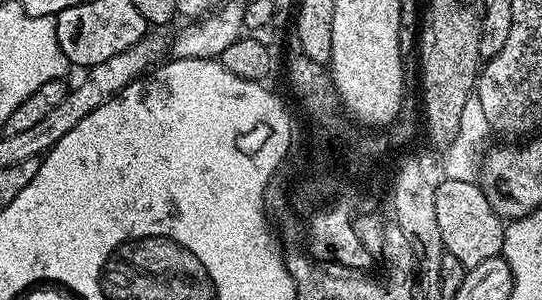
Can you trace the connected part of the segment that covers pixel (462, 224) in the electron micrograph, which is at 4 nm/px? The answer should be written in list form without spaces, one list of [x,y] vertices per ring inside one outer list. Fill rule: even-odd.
[[[459,180],[437,181],[436,222],[440,225],[440,238],[444,242],[447,253],[452,258],[460,258],[466,269],[480,266],[480,262],[488,262],[488,258],[502,255],[506,229],[503,217],[492,210],[486,192],[478,182],[460,182]]]

